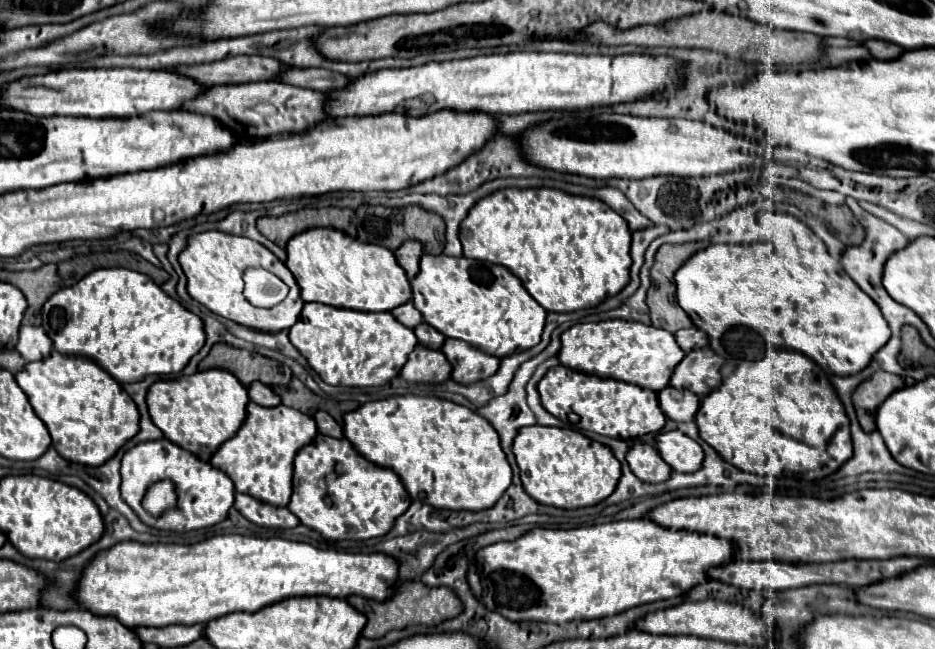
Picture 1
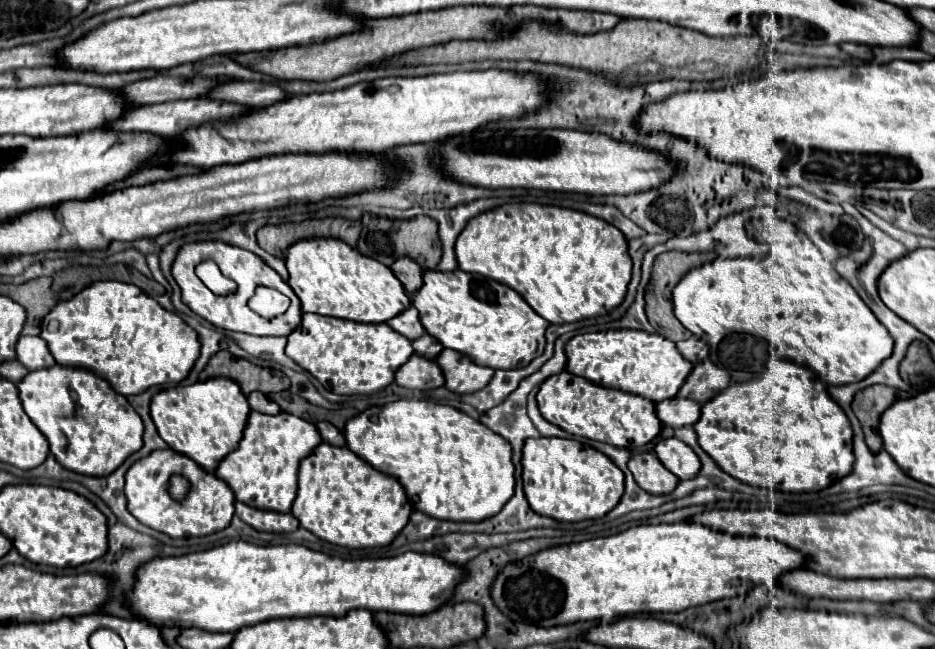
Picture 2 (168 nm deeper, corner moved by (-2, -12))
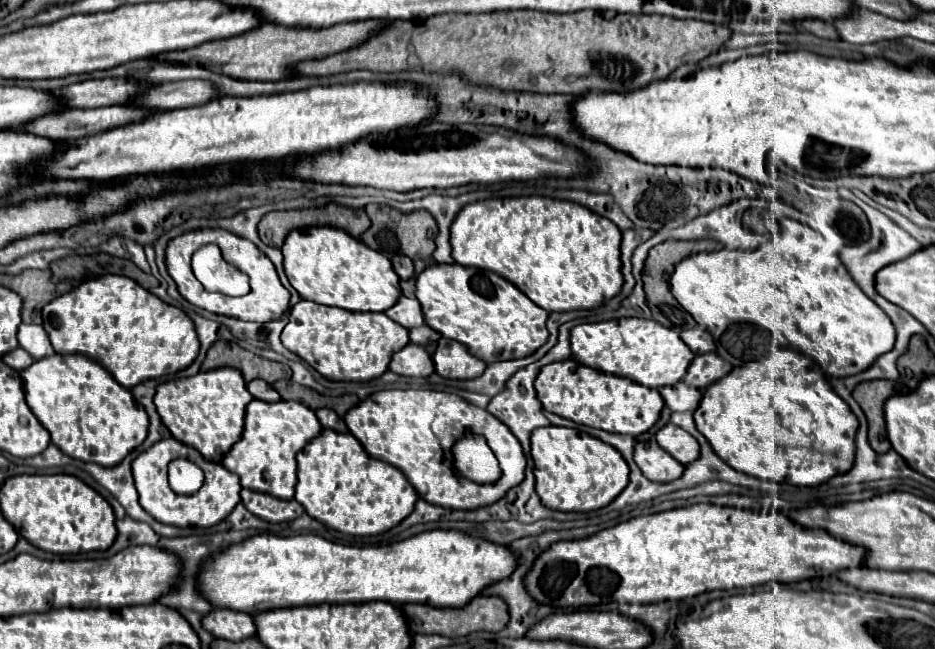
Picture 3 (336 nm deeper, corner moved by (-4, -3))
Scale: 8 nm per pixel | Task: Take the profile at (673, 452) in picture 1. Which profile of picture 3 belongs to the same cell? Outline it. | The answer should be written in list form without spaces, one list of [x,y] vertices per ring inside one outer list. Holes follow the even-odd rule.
[[[667,423],[663,429],[659,429],[655,439],[681,465],[687,465],[687,463],[691,463],[691,461],[695,461],[699,457],[699,443],[697,443],[697,439],[691,437],[681,427],[673,425],[673,423]]]

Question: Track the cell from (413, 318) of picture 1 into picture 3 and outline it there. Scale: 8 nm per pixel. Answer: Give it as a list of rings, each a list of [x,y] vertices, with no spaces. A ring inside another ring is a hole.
[[[401,297],[391,309],[385,311],[385,315],[391,317],[393,321],[397,321],[399,325],[407,327],[407,329],[413,329],[413,327],[419,327],[419,325],[425,323],[419,301],[409,299],[409,297]]]

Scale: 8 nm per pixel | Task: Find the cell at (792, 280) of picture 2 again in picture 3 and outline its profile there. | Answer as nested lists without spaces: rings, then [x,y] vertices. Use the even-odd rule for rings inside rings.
[[[789,217],[773,221],[769,231],[771,239],[753,251],[721,249],[713,253],[697,253],[683,259],[671,275],[669,285],[677,303],[713,337],[721,335],[727,329],[727,323],[731,323],[729,331],[715,339],[715,343],[774,343],[789,347],[817,361],[827,377],[857,375],[869,369],[879,355],[893,349],[895,327],[891,319],[857,287],[837,253],[825,249],[825,241],[817,231]]]

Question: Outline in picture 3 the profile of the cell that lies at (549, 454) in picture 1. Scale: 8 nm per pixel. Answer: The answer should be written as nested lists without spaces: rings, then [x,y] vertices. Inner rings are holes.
[[[539,427],[531,435],[535,491],[541,503],[557,511],[593,511],[609,505],[629,481],[629,467],[611,445],[569,427]]]

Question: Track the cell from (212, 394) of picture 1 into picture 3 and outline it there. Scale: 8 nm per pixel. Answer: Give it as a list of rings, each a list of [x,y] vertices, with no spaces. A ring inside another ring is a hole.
[[[221,367],[211,371],[201,371],[195,377],[181,379],[177,383],[161,383],[155,393],[155,407],[161,421],[171,431],[171,435],[195,447],[205,459],[221,461],[225,453],[241,439],[245,407],[251,403],[245,379],[237,369]]]

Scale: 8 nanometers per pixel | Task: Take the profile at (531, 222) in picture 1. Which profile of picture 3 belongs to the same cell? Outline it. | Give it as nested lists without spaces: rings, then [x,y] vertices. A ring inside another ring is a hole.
[[[513,197],[485,199],[461,209],[451,225],[453,259],[459,265],[491,269],[519,287],[533,303],[545,311],[593,309],[615,297],[623,287],[621,273],[621,229],[573,201],[557,201],[549,197]]]

